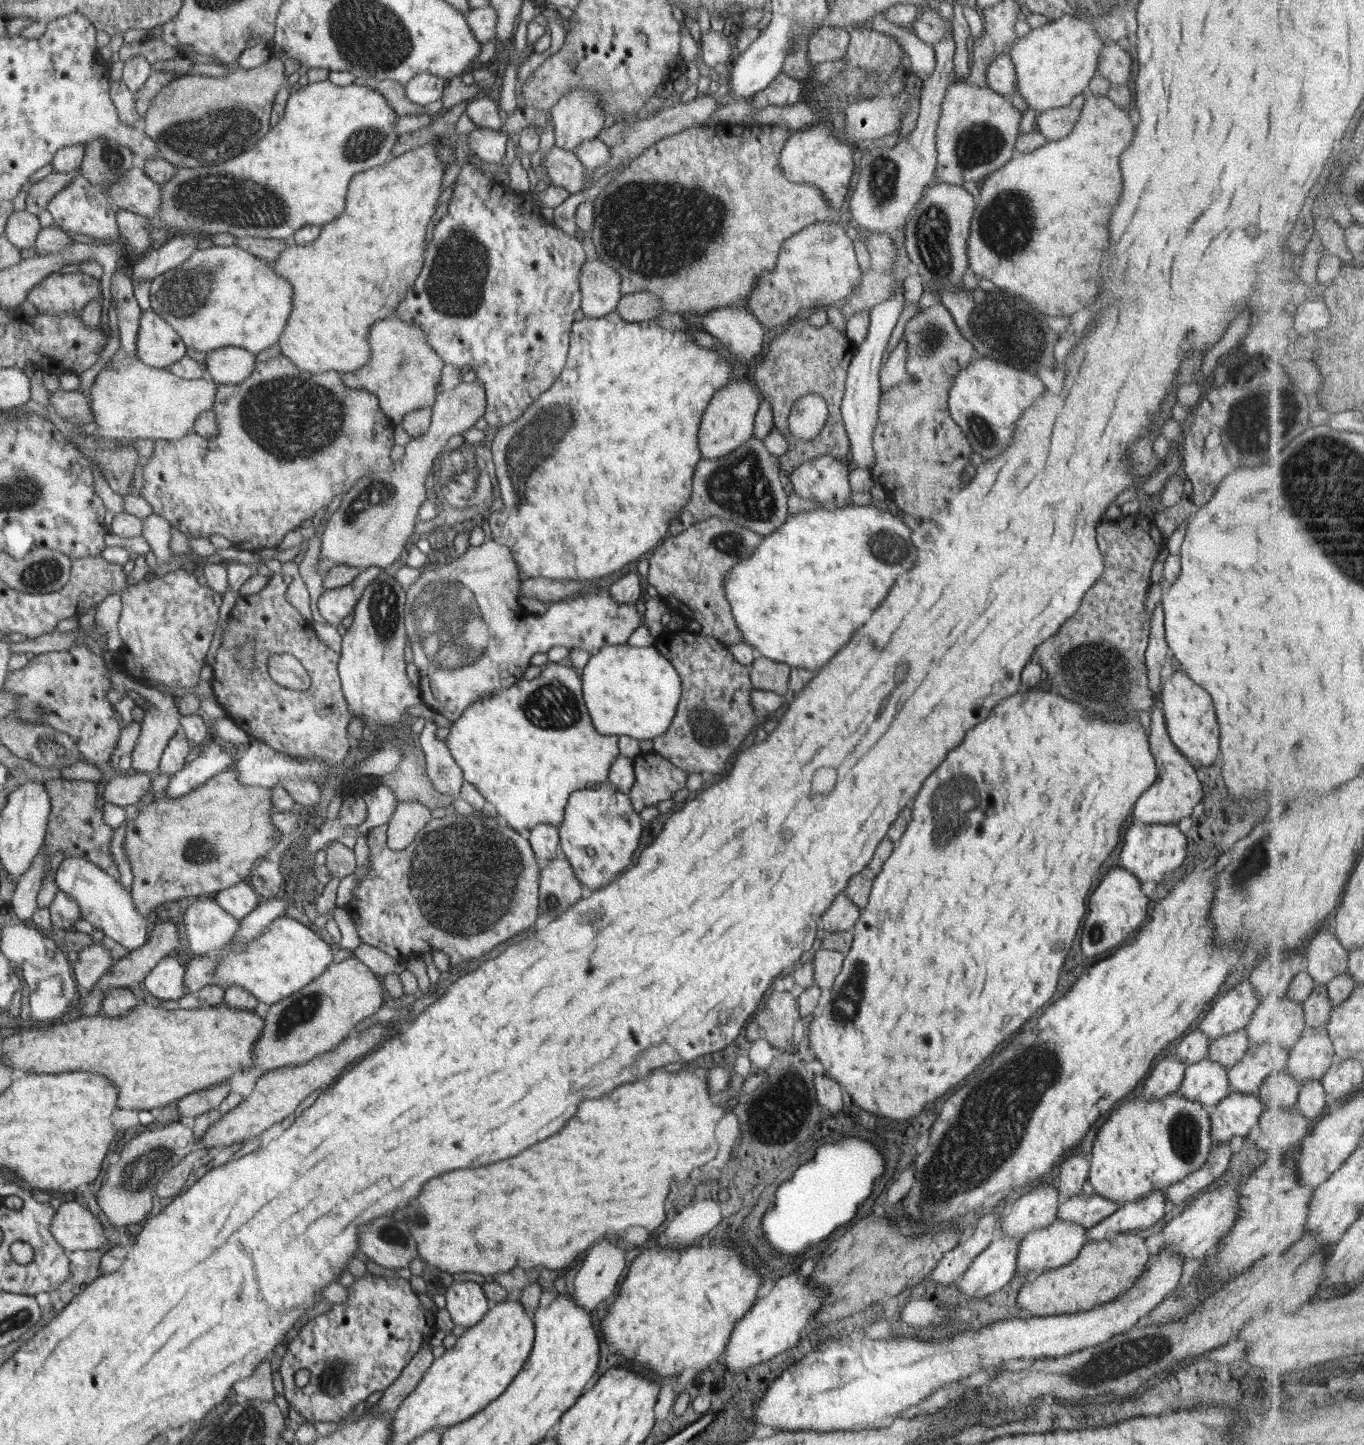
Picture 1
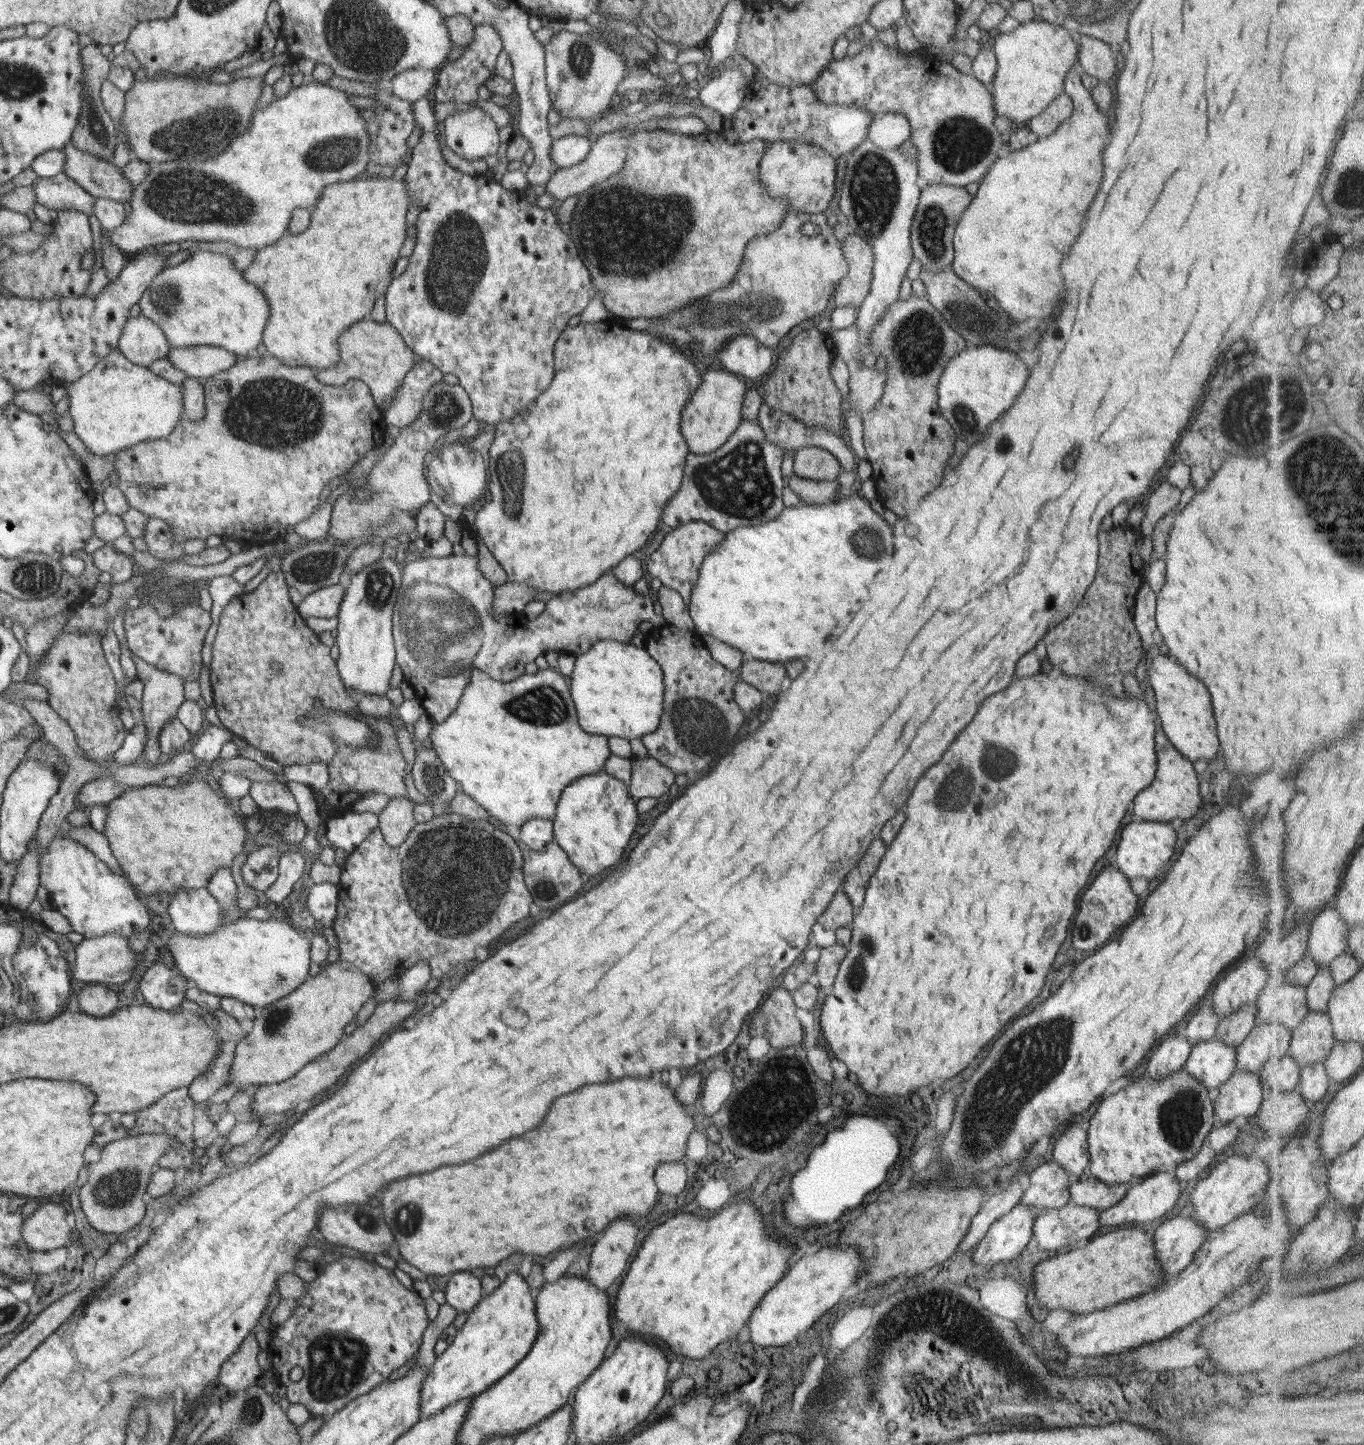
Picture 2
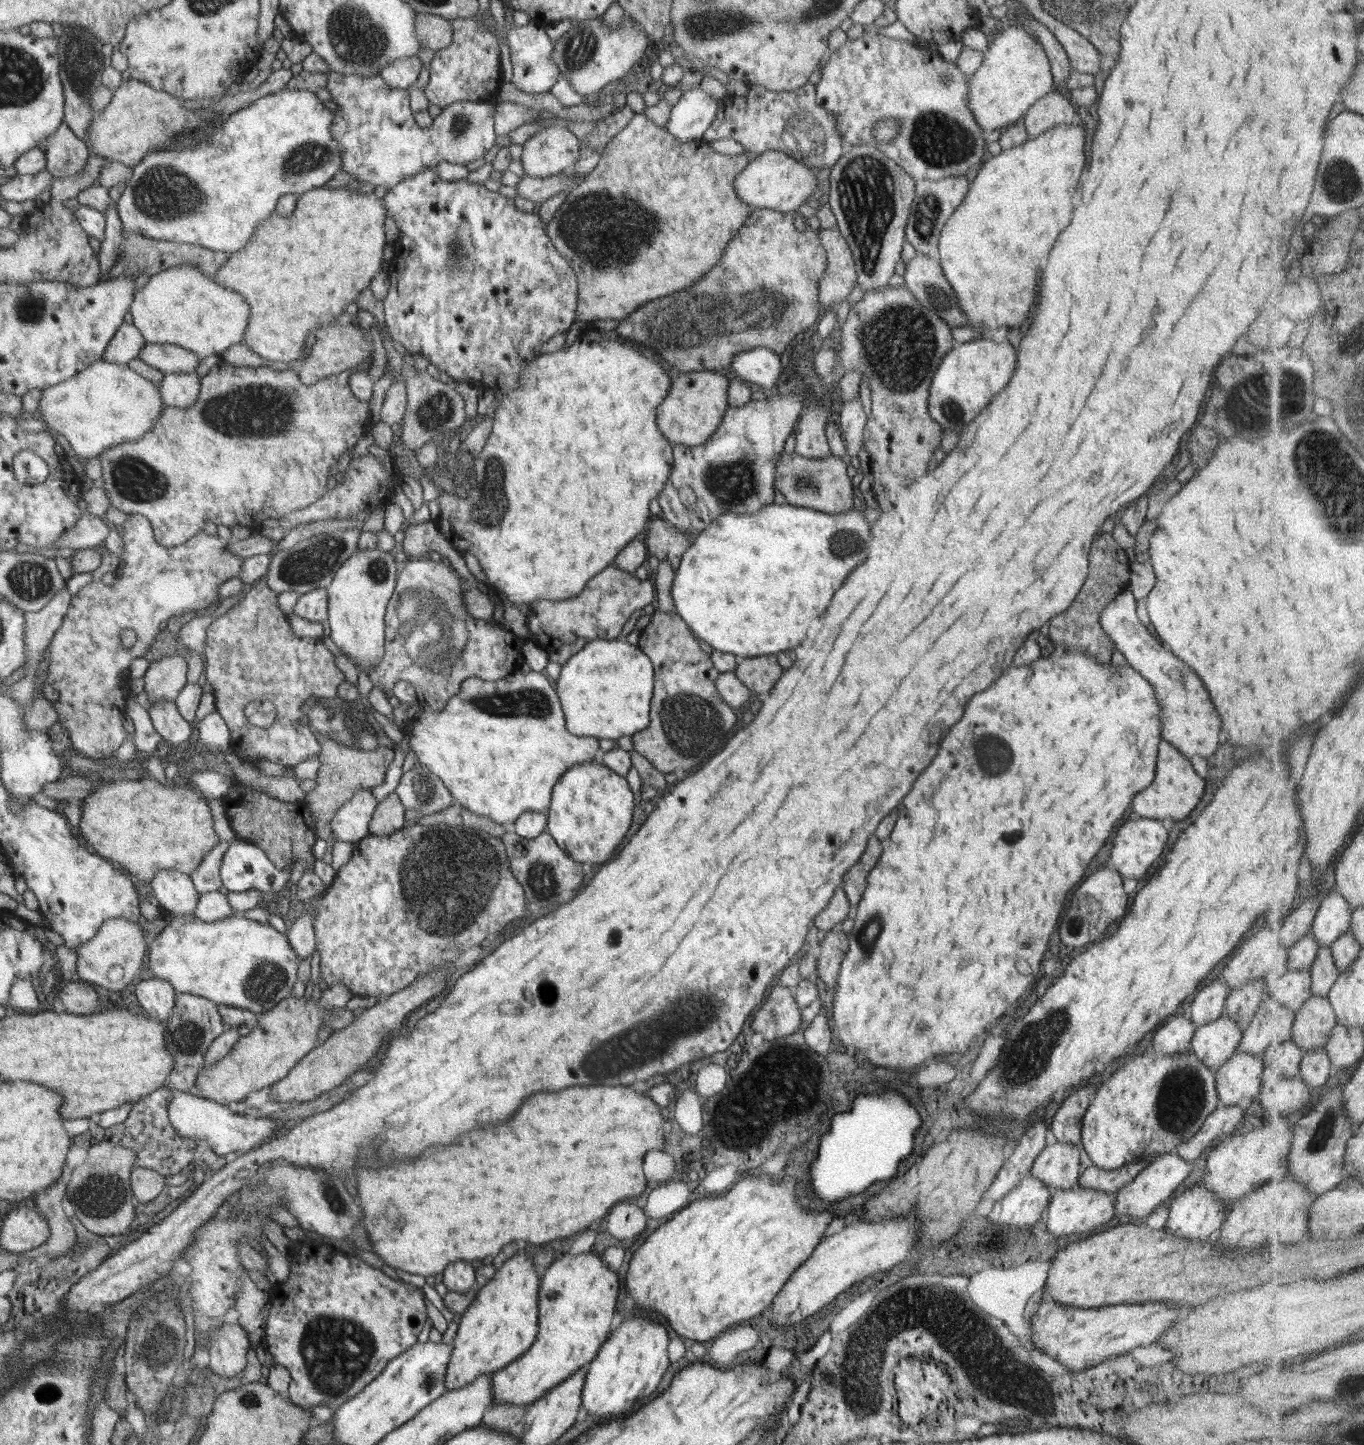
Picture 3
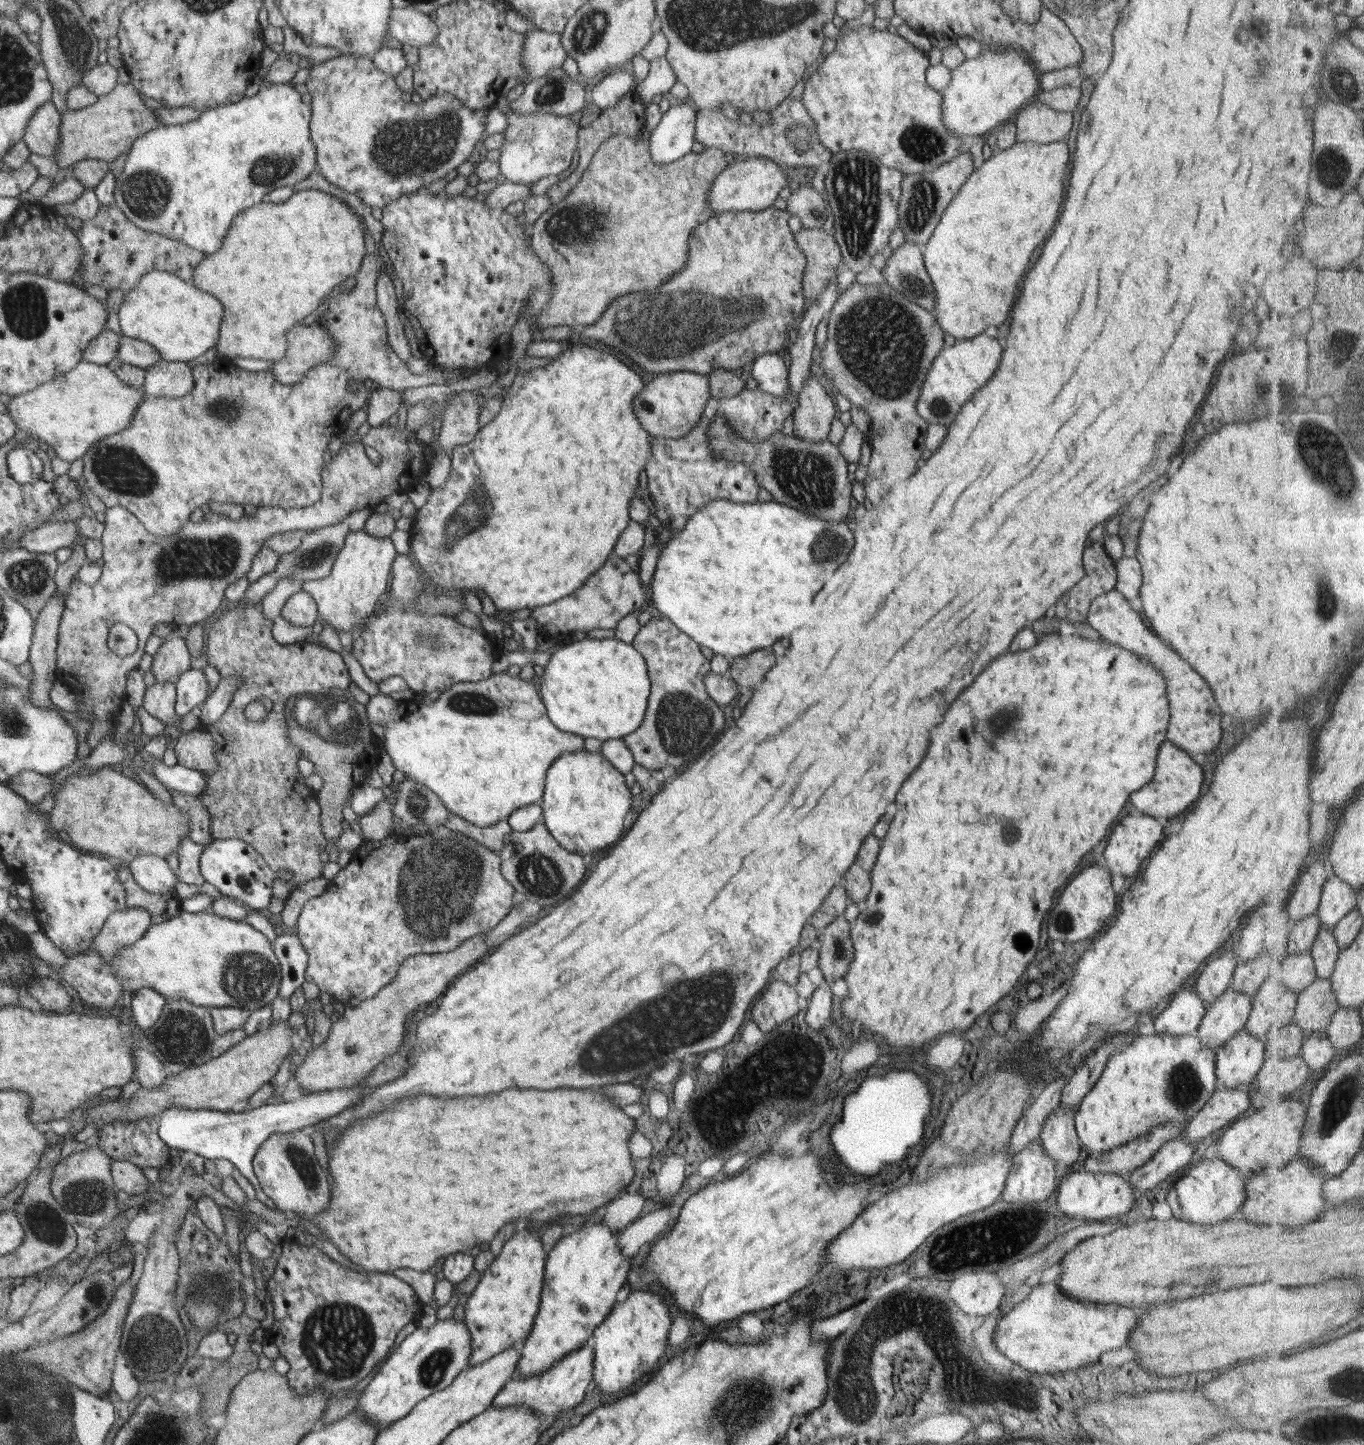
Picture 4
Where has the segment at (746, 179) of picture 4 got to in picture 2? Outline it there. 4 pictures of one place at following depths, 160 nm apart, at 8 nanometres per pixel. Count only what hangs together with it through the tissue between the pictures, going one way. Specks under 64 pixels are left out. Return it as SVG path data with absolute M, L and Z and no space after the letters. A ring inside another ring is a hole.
M795 139L776 141L768 145L760 160L760 184L770 198L784 198L791 210L819 214L828 210L836 190L836 157L827 150Z

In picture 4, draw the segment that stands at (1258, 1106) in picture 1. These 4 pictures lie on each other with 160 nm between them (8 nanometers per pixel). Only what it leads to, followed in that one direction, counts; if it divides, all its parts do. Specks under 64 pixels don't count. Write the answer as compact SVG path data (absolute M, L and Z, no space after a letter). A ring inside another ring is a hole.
M1242 1028L1215 1053L1215 1075L1226 1088L1252 1084L1265 1057L1265 1041Z

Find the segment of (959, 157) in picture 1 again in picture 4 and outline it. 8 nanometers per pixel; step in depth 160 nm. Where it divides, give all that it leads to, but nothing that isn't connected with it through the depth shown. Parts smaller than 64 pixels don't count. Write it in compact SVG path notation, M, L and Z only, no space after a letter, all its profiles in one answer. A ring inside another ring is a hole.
M864 25L858 29L848 30L837 39L834 51L820 61L818 70L813 73L806 83L804 92L800 98L807 108L807 113L815 120L815 127L817 128L817 136L820 143L822 143L828 150L836 155L840 151L859 150L864 153L874 154L876 158L880 158L880 162L884 162L884 166L889 169L900 170L904 176L917 173L932 172L938 166L946 165L950 160L960 155L960 143L956 136L951 133L943 123L943 108L941 101L941 94L934 90L926 80L926 71L930 66L930 59L924 51L916 49L912 43L901 37L899 34L886 32L886 30L878 30L873 26Z

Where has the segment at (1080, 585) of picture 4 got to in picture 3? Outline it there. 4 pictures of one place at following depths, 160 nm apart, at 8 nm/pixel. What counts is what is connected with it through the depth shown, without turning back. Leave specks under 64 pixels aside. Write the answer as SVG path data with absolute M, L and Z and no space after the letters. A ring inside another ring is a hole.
M1103 533L1091 543L1089 552L1089 575L1074 602L1062 613L1051 620L1048 637L1054 646L1064 646L1064 651L1088 653L1100 665L1110 665L1115 646L1100 626L1099 617L1113 598L1129 587L1128 575L1130 560L1111 533Z

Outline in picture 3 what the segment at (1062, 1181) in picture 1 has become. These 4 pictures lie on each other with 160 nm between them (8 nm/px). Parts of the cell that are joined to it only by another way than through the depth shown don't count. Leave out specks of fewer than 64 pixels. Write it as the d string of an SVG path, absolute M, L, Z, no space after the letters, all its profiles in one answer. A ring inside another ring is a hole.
M1088 1085L1072 1090L1053 1117L1050 1137L1060 1143L1081 1145L1082 1118L1098 1088Z

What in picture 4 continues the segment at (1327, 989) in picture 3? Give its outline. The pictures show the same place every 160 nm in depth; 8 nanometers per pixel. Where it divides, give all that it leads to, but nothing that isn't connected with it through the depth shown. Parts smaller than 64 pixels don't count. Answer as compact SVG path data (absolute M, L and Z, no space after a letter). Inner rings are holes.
M1323 927L1312 951L1319 966L1319 976L1332 979L1343 951L1335 929Z

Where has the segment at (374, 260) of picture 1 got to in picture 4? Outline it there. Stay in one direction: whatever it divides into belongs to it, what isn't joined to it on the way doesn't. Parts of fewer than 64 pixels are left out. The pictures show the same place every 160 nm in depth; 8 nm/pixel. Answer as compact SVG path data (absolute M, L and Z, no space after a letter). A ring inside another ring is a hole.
M302 190L293 194L290 199L282 203L260 203L258 205L251 206L247 210L243 210L235 221L232 222L232 227L228 229L226 234L224 245L220 250L212 253L206 253L205 260L198 266L198 274L193 274L191 279L196 282L196 288L200 288L208 294L212 294L214 298L218 298L220 303L225 306L225 316L223 322L221 322L221 337L215 348L219 359L228 358L231 361L235 357L240 358L254 358L258 360L280 360L285 357L288 349L288 342L286 340L289 330L293 328L297 323L301 323L303 318L314 314L322 304L324 304L324 298L330 294L336 294L342 287L342 282L350 276L358 275L363 264L364 258L367 255L368 246L365 244L364 228L362 228L362 222L360 222L360 215L354 211L348 203L342 202L341 199L330 196L326 192L320 192L320 190Z

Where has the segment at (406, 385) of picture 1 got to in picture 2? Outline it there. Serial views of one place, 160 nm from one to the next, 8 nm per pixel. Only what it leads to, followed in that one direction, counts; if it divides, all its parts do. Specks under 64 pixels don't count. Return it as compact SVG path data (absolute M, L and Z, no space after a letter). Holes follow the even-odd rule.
M371 319L355 322L339 337L341 360L330 368L321 369L320 381L333 385L346 384L352 380L367 382L380 408L388 408L397 390L411 372L414 362L414 351L407 345L401 334L388 322L378 323Z

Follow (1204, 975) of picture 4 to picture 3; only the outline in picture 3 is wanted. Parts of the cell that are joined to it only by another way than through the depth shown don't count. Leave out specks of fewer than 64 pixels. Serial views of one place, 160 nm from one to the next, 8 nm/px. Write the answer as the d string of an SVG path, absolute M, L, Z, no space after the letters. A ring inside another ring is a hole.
M1220 977L1204 988L1198 988L1198 993L1190 1004L1190 1018L1193 1025L1200 1028L1220 1018L1224 1014L1228 995L1229 986Z

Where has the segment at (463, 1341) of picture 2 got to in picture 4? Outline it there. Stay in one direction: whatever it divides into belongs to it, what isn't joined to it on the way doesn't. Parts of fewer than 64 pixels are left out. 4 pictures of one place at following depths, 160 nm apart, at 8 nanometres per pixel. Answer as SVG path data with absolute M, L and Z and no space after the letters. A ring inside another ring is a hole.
M534 1230L514 1234L482 1273L477 1287L464 1305L464 1322L471 1338L472 1352L468 1367L480 1364L511 1346L520 1347L532 1330L544 1286L547 1259L538 1234Z

